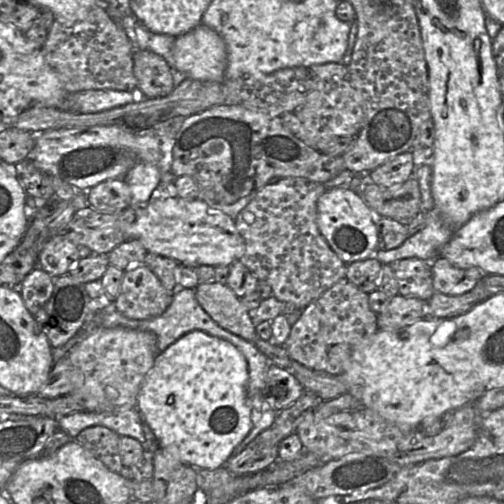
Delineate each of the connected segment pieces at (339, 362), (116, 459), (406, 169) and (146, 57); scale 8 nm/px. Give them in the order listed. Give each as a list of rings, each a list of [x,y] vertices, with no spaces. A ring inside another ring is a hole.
[[[344,278],[301,310],[283,346],[291,358],[305,367],[341,375],[349,367],[355,348],[378,330],[377,314],[369,307],[368,294]]]
[[[92,426],[80,432],[75,440],[110,471],[120,473],[123,468],[119,453],[120,435],[115,431],[102,426]]]
[[[411,151],[395,156],[370,173],[372,182],[386,188],[400,186],[410,177],[415,178],[415,165]]]
[[[136,48],[133,54],[133,72],[139,99],[165,97],[174,89],[171,68],[154,52]]]

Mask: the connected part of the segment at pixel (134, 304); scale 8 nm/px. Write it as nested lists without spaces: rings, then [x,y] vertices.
[[[141,263],[125,271],[119,295],[113,301],[126,318],[145,320],[162,314],[170,305],[173,292],[167,290],[158,277]]]

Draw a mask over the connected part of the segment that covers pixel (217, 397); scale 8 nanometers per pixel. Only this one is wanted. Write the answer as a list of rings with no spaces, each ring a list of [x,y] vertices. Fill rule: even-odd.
[[[193,330],[181,336],[164,351],[158,352],[154,360],[154,364],[145,376],[140,388],[136,407],[141,413],[143,420],[146,421],[152,429],[160,447],[165,448],[180,461],[194,467],[195,469],[213,470],[226,464],[226,461],[231,457],[231,455],[233,455],[234,448],[246,437],[252,428],[249,400],[247,397],[247,384],[248,365],[244,355],[227,340],[210,335],[201,330]]]

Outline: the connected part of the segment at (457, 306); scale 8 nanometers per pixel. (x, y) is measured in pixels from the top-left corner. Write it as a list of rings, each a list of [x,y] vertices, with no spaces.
[[[480,280],[473,289],[462,295],[446,295],[434,293],[428,300],[431,318],[452,318],[471,310],[480,302],[486,300],[486,288]]]

